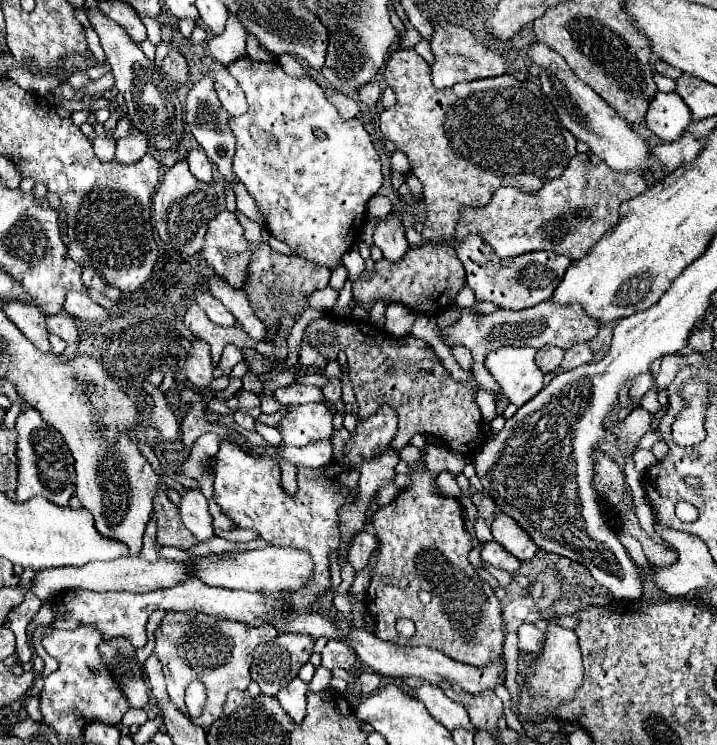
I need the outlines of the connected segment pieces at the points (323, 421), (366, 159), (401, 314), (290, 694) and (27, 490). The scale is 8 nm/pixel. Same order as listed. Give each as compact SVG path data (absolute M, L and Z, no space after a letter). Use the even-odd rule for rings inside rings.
M318 403L282 405L282 419L276 425L282 441L292 447L304 447L324 437L332 437L332 413Z
M244 57L244 59L238 59L234 63L230 63L226 67L230 71L230 75L238 81L238 85L242 87L242 91L246 93L246 99L248 99L248 111L240 117L232 117L230 119L230 129L232 133L236 135L236 155L234 155L234 167L232 171L238 175L238 179L246 185L248 193L254 197L254 201L260 201L260 213L264 215L266 219L266 229L270 231L272 237L276 237L278 241L286 243L292 251L296 251L296 255L304 257L304 259L310 259L314 263L320 263L320 265L326 265L326 267L336 267L342 259L342 255L356 243L356 239L360 237L362 233L362 227L364 227L364 215L366 215L366 203L372 195L376 195L376 191L382 187L382 163L380 163L380 155L378 151L374 149L374 143L370 139L370 133L364 129L364 125L358 121L358 119L350 119L350 121L344 121L336 107L326 101L324 97L324 91L322 87L312 79L312 77L304 77L304 79L298 79L298 77L290 77L284 73L284 69L278 65L278 61L254 61L250 57ZM314 129L322 129L326 131L326 137L318 139L314 135Z
M390 303L386 309L384 329L394 338L402 338L409 334L414 325L416 313L400 303Z
M300 677L292 679L288 687L282 687L276 695L284 711L294 719L302 721L306 715L306 693L308 693L308 683L304 683Z
M24 409L16 419L16 457L18 457L18 489L16 501L24 503L34 495L42 495L56 505L68 505L74 495L74 459L62 435L40 419L38 411Z

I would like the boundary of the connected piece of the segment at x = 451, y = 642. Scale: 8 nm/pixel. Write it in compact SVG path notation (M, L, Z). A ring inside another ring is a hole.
M426 467L412 471L410 477L410 485L400 491L390 505L378 509L372 519L380 549L366 593L366 605L376 621L376 635L394 643L396 621L408 617L414 621L416 633L410 639L396 637L398 645L426 645L460 663L488 665L502 657L502 609L492 587L480 579L468 561L472 545L470 533L464 525L462 505L458 499L446 497L438 491L436 475ZM382 577L388 577L390 581L382 583ZM400 577L408 579L406 589L398 587ZM420 589L432 593L428 605L420 603Z

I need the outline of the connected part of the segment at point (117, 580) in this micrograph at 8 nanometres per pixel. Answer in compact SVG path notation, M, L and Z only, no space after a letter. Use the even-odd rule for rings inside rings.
M124 557L124 559L114 559L106 563L86 563L82 567L50 567L50 569L40 569L36 577L32 579L30 593L34 593L40 601L48 601L50 597L70 591L70 589L88 589L88 591L128 591L128 593L146 593L154 589L164 589L172 587L184 579L192 577L188 567L180 563L172 563L166 559L158 559L156 563L148 563L142 557Z

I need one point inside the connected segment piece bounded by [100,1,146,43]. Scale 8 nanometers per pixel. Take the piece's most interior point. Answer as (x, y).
(120, 11)

